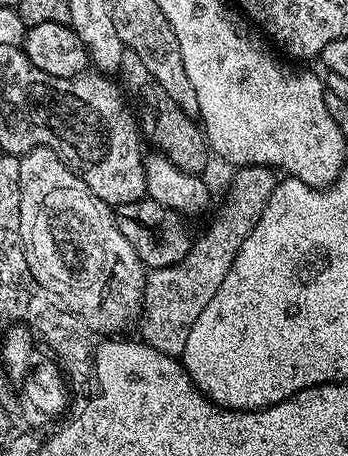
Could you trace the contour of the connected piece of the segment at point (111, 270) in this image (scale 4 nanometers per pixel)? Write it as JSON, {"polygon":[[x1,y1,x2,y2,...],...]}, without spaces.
{"polygon":[[31,149,21,154,22,162,20,163,20,239,24,247,24,255,28,259,28,267,32,271,32,275,49,293,55,293,58,300,73,311,77,317,84,319,84,323,88,323,88,327,94,330,98,335,118,335,121,329,126,329,134,321,134,316,141,314,144,309,144,298,146,295,146,275,147,268,143,265,141,259,136,255,136,251,132,247,132,243,128,243,128,239,124,239,124,235,120,235,120,231,116,228,116,219,114,218,115,210,108,204,104,203,104,199,100,199,88,187,88,183,84,183,84,179,80,179,68,166,62,161,51,149]]}

